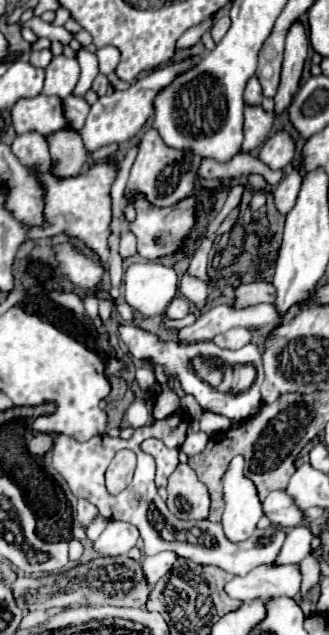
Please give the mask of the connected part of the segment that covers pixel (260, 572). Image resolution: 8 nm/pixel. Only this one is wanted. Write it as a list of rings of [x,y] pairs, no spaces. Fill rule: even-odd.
[[[262,564],[246,576],[236,576],[226,584],[226,592],[232,598],[250,602],[254,598],[272,596],[298,596],[302,586],[302,572],[298,564]]]

